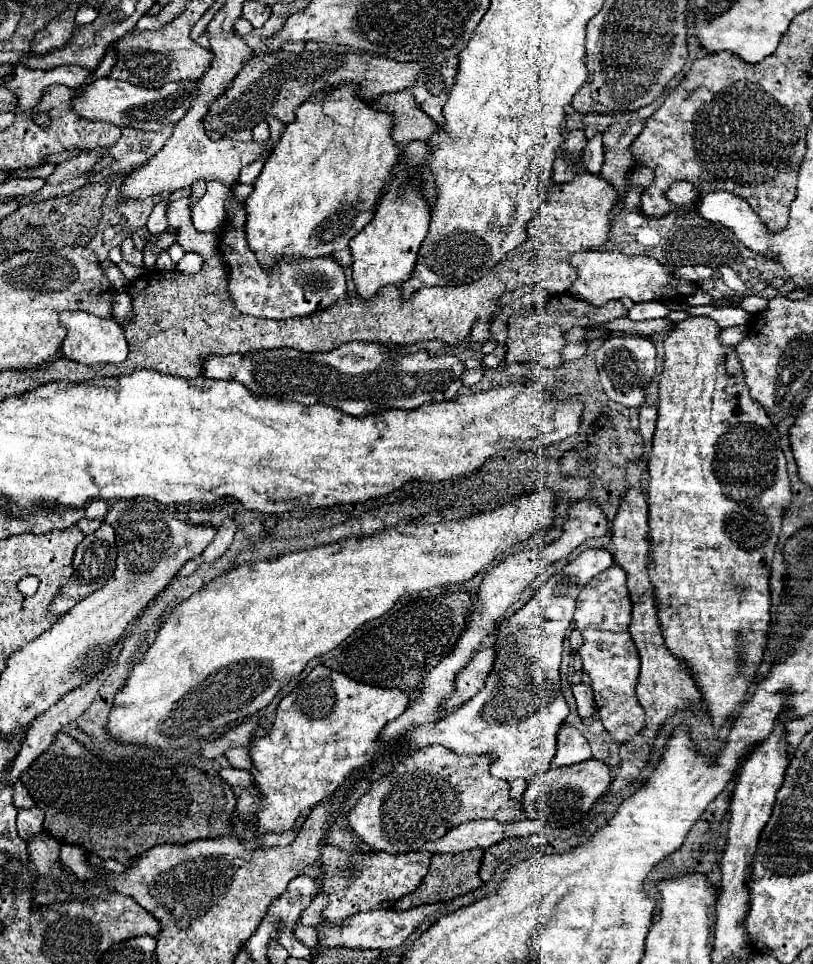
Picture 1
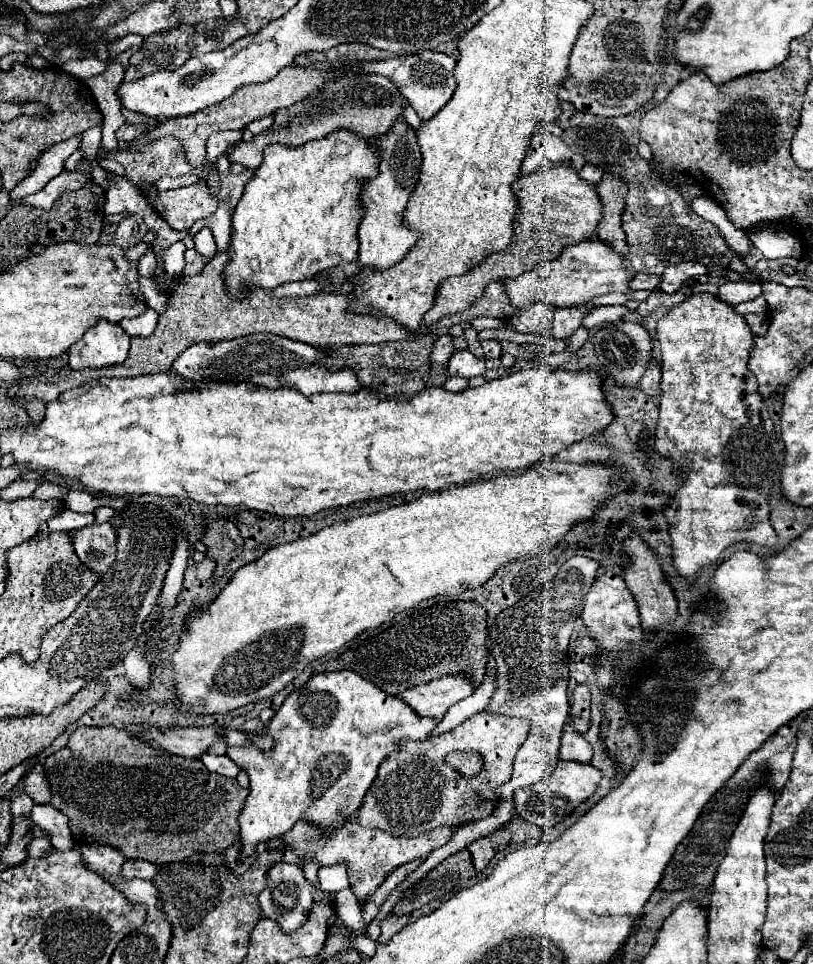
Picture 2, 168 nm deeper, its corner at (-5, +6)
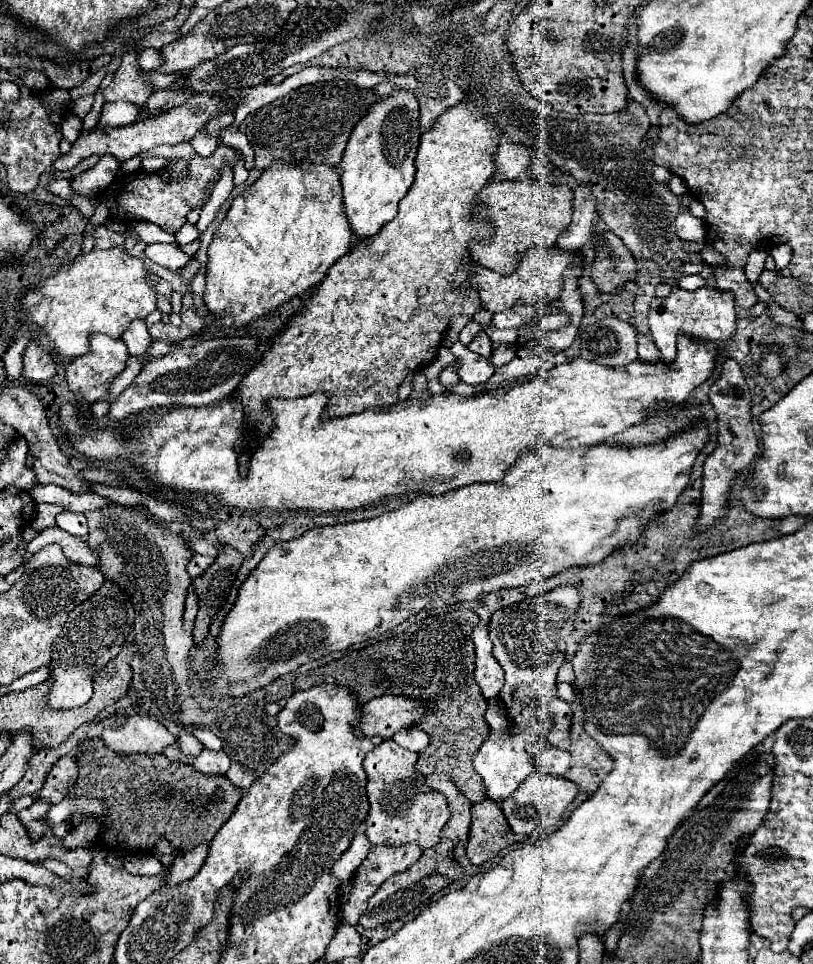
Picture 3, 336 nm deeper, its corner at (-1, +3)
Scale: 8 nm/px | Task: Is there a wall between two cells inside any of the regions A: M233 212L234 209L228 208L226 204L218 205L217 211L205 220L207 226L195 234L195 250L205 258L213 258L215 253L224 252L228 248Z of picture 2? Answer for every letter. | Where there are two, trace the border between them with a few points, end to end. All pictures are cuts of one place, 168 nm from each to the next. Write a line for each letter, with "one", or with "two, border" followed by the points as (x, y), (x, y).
A: two, border (207, 226), (211, 230), (216, 252)

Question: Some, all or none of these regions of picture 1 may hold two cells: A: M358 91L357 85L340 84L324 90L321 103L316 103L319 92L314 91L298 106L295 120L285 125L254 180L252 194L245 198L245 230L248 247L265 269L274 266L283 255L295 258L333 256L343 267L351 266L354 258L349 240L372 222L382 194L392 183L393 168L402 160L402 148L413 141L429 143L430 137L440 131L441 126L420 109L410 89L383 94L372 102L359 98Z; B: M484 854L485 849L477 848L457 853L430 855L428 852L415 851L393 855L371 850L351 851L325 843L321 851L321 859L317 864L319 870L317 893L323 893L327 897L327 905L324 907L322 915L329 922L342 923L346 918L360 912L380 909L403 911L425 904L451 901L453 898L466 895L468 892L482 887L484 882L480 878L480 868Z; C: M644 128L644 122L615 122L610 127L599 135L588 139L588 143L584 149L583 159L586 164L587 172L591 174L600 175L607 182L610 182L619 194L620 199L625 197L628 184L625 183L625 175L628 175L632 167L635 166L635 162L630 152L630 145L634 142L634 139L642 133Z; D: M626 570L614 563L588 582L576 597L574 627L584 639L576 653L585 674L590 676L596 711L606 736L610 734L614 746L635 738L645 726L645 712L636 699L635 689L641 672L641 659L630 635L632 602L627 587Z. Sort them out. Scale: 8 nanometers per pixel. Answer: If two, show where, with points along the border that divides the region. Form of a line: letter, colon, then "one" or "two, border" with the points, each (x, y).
A: two, border (372, 102), (375, 108), (381, 108), (392, 115), (392, 137), (403, 146)
B: two, border (430, 855), (427, 870), (417, 886), (406, 893), (393, 906), (394, 908)
C: two, border (603, 133), (604, 153), (599, 174)
D: one

